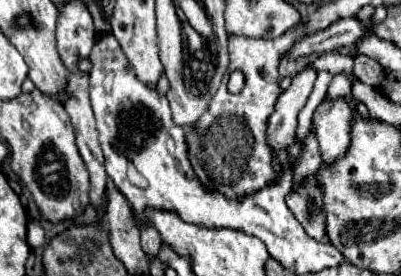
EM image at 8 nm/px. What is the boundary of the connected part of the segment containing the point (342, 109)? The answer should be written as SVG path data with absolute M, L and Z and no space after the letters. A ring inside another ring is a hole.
M347 99L321 103L313 115L313 127L325 163L335 161L349 147L349 121L351 109Z

